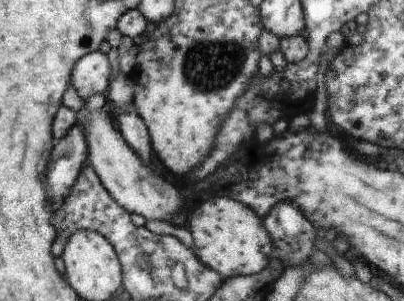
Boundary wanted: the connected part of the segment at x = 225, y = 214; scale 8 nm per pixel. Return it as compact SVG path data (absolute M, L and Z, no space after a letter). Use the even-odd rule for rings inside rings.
M214 195L213 199L204 201L198 209L194 209L187 217L185 226L192 234L192 252L195 257L208 268L216 271L224 280L237 276L252 276L268 267L274 257L274 247L267 230L263 227L262 219L258 218L252 209L228 197Z

